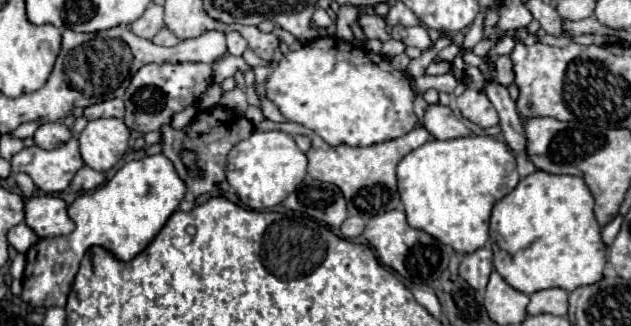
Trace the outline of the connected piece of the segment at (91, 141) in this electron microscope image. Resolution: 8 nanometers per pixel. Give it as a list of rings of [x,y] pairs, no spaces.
[[[121,118],[91,120],[79,134],[81,156],[99,172],[111,170],[129,148],[129,128]]]

